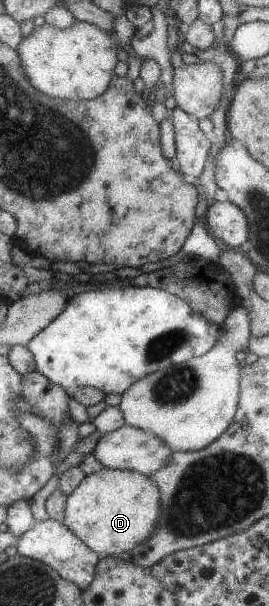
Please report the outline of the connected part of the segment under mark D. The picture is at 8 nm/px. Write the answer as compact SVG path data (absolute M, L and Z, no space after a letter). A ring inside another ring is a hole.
M102 468L99 472L85 474L79 485L67 495L60 523L100 557L115 557L144 543L152 535L160 509L159 490L147 476L128 470Z

